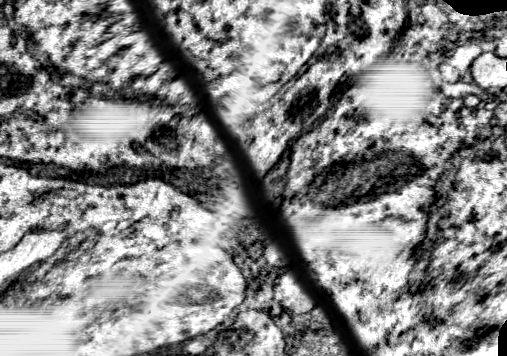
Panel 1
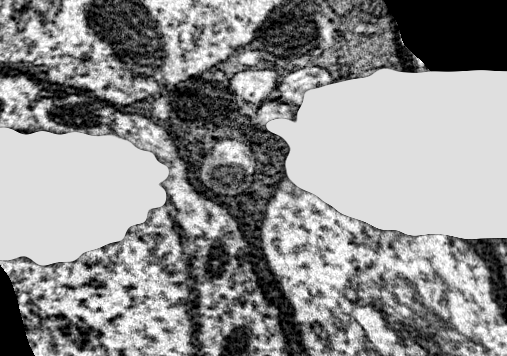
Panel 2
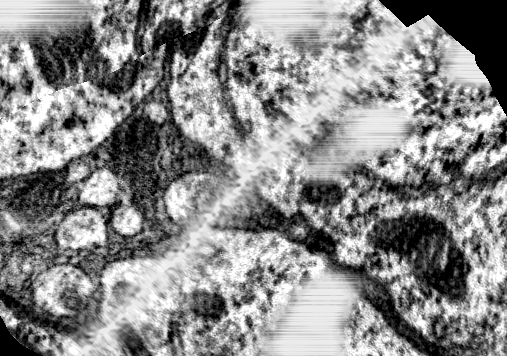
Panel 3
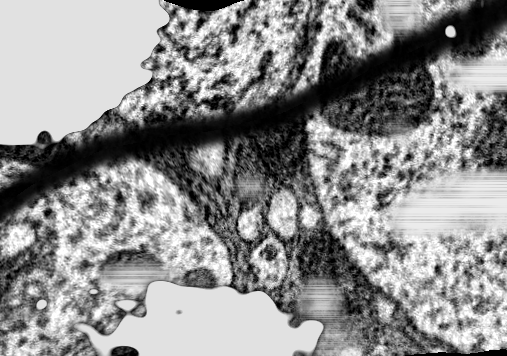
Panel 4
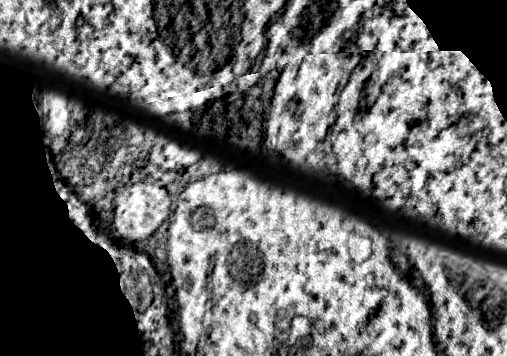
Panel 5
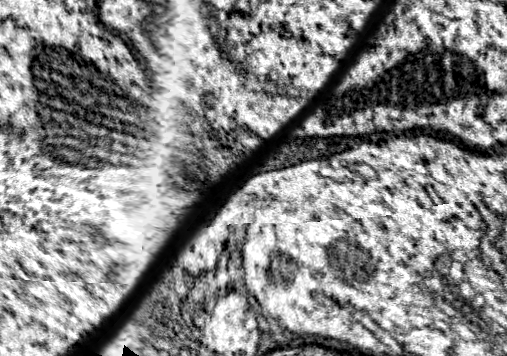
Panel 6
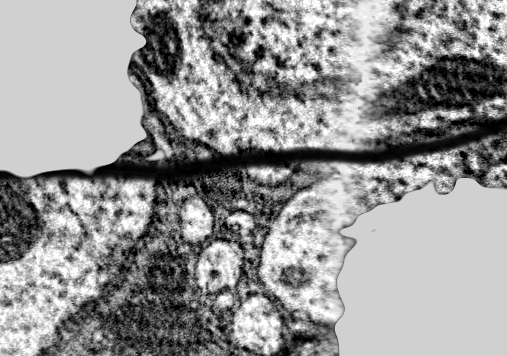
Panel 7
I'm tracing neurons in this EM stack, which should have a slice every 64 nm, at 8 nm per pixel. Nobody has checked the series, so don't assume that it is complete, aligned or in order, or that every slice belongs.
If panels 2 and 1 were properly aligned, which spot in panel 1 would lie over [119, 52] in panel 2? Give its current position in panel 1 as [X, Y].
[351, 156]

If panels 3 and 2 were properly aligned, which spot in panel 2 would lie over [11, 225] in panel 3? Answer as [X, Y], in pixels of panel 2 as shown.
[325, 27]

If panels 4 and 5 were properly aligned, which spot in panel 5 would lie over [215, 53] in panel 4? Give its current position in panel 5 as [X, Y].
[408, 122]

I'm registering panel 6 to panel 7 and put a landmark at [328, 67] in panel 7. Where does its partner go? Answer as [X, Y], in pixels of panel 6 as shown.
[328, 63]

